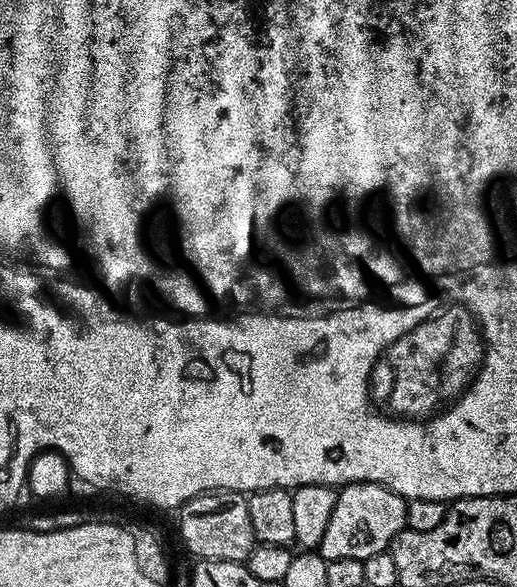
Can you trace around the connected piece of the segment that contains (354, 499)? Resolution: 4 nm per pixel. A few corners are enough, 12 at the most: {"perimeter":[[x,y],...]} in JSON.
{"perimeter":[[379,484],[338,492],[316,549],[367,560],[406,528],[407,501]]}

